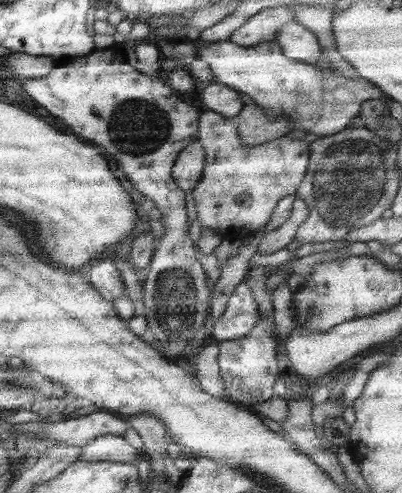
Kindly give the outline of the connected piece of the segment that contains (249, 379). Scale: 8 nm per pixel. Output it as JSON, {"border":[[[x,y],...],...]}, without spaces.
{"border":[[[258,318],[256,326],[240,340],[232,340],[232,342],[218,342],[218,370],[220,370],[220,378],[224,382],[224,394],[236,402],[238,406],[242,408],[248,408],[250,404],[260,404],[260,402],[266,402],[266,400],[272,400],[274,398],[274,382],[278,380],[280,372],[276,368],[276,344],[280,340],[276,338],[276,330],[274,330],[274,322],[268,322],[262,318]]]}

